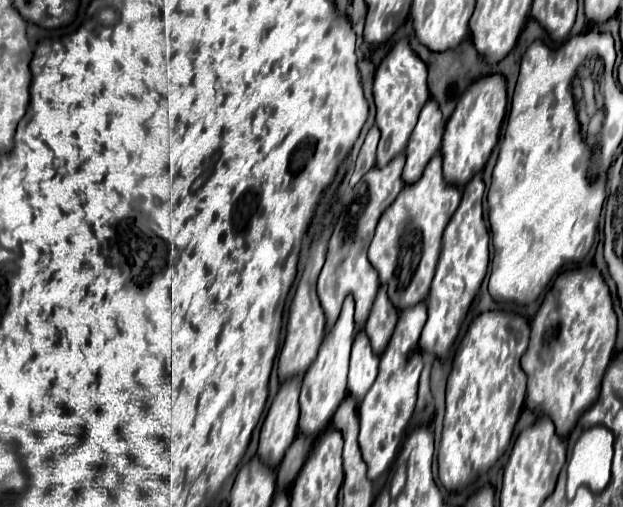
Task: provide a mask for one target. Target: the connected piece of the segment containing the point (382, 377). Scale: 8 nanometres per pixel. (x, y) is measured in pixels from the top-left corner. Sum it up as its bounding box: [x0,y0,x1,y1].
[358,302,426,478]

